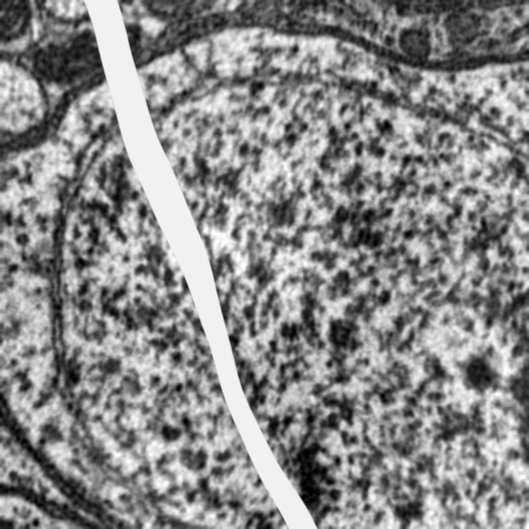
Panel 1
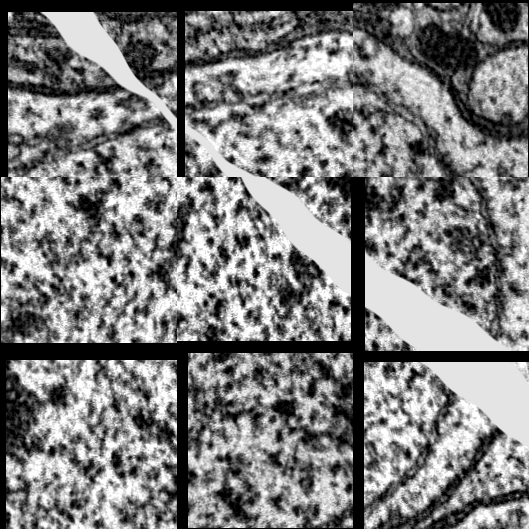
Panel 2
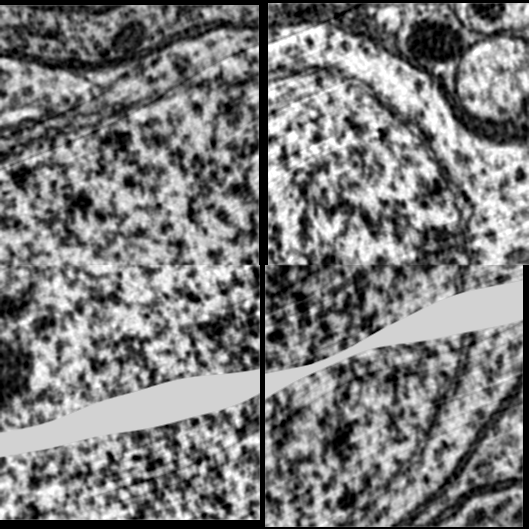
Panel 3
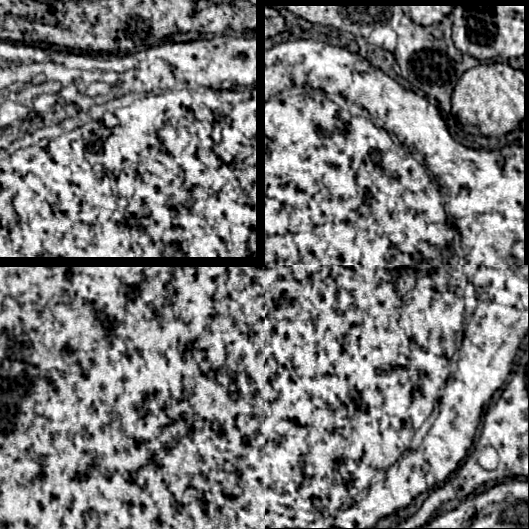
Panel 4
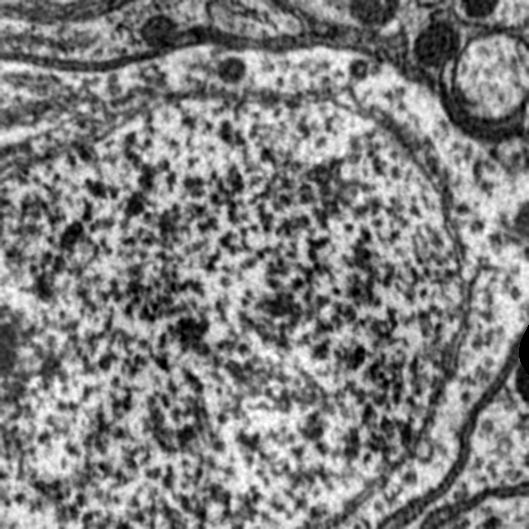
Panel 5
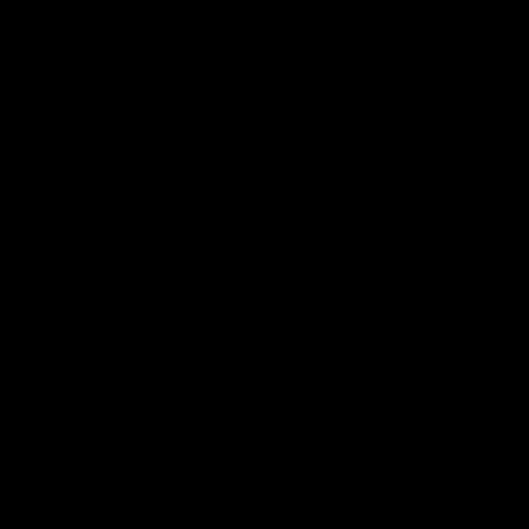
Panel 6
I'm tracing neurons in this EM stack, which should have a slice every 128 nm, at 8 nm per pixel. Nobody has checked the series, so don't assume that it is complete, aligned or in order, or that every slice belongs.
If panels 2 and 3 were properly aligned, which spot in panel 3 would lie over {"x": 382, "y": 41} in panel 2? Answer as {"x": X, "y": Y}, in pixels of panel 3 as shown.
{"x": 369, "y": 38}

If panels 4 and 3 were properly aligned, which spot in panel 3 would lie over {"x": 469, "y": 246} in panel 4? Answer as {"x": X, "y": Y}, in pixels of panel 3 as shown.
{"x": 476, "y": 238}

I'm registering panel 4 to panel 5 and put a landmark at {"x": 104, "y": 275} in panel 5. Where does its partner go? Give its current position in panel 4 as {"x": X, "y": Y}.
{"x": 104, "y": 278}

